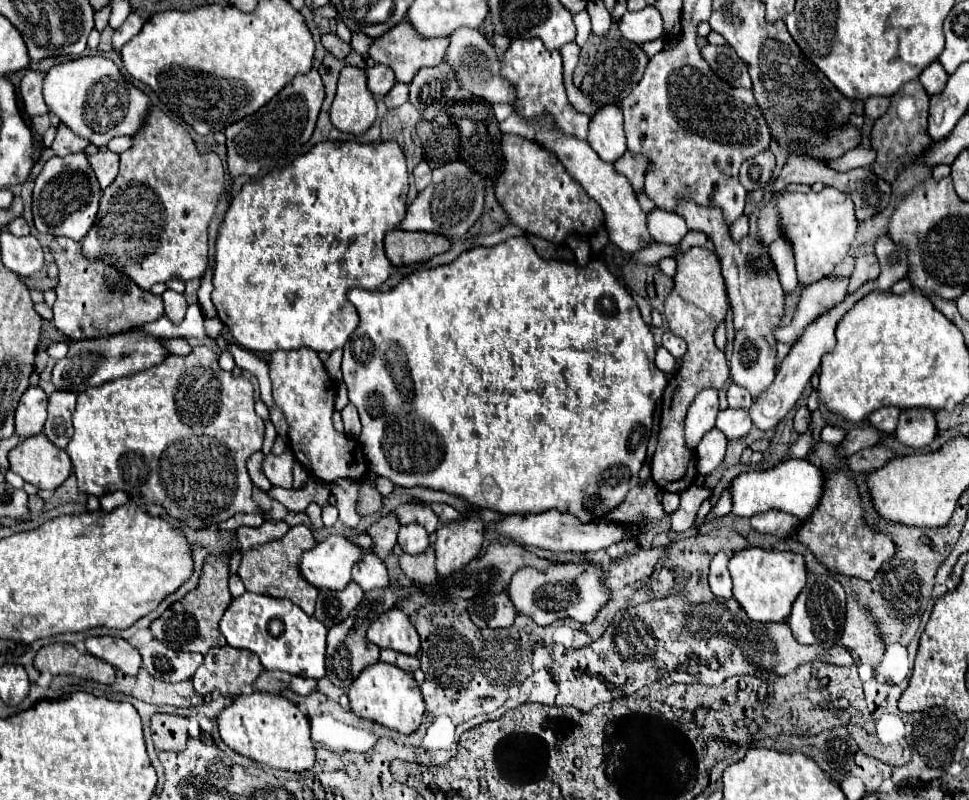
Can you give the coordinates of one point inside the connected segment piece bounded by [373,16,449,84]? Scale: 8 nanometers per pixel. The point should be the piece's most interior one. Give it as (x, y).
(403, 49)

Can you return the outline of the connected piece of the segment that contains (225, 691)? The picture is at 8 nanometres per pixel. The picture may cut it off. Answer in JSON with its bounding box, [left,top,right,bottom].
[193,646,263,696]

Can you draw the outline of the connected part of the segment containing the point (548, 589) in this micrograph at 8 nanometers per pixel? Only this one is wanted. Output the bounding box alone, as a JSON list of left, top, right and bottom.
[509,562,611,626]

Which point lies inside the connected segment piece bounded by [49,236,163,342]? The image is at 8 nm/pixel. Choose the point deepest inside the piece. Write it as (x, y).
(93, 299)

